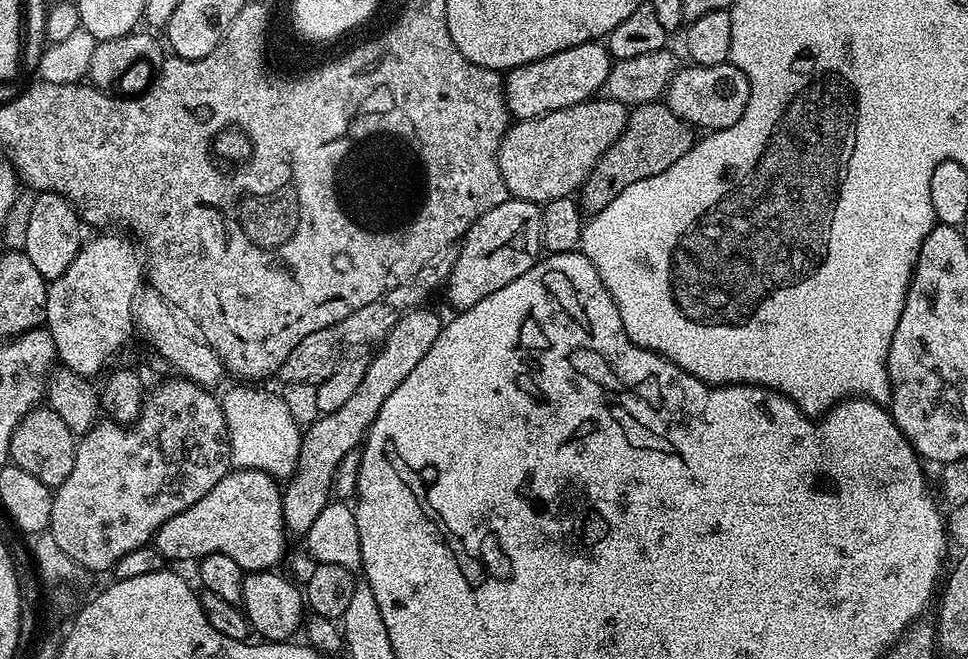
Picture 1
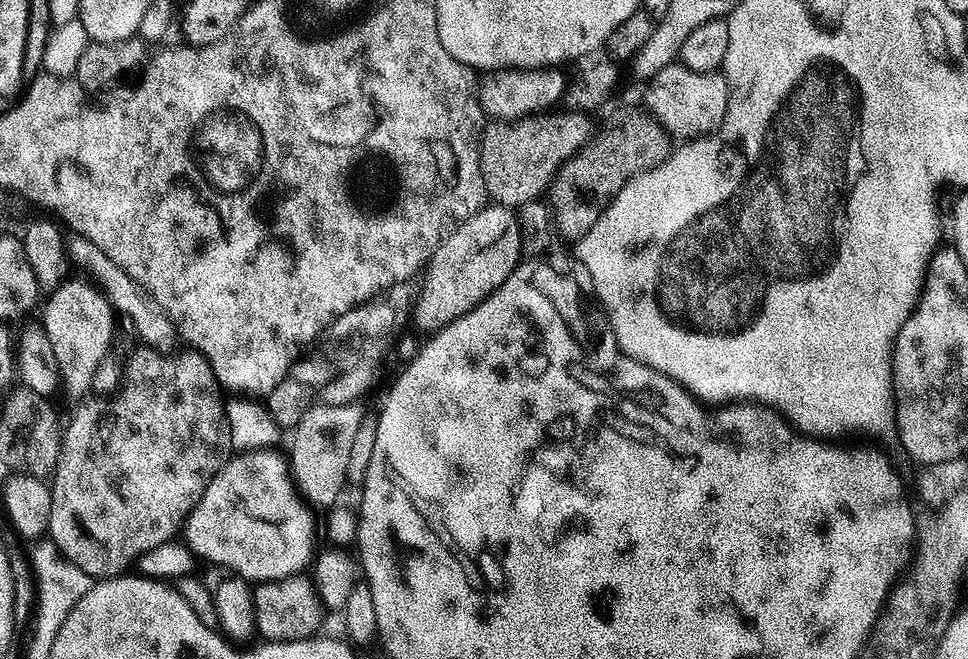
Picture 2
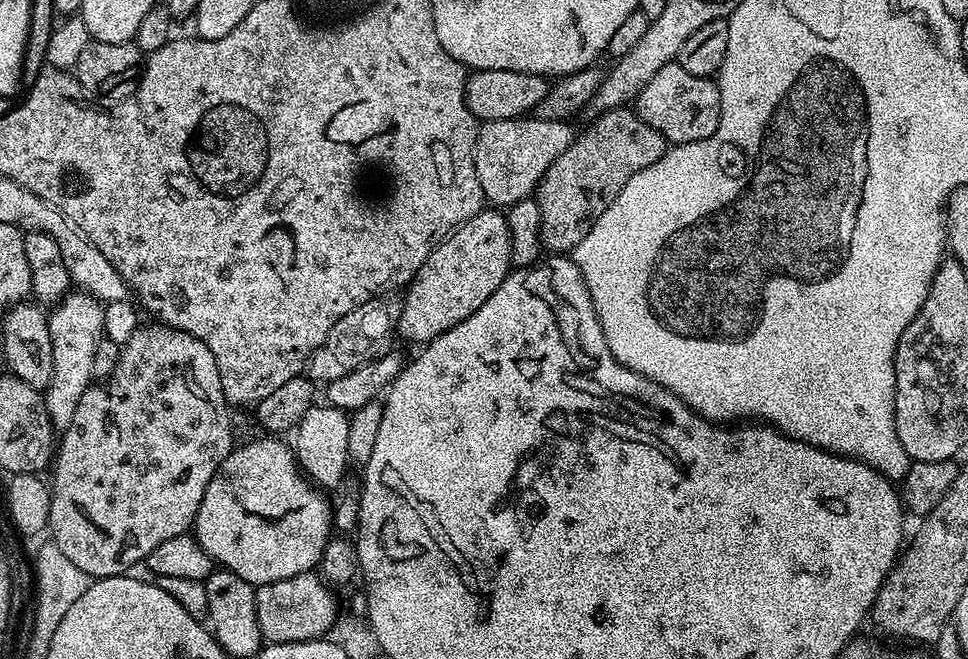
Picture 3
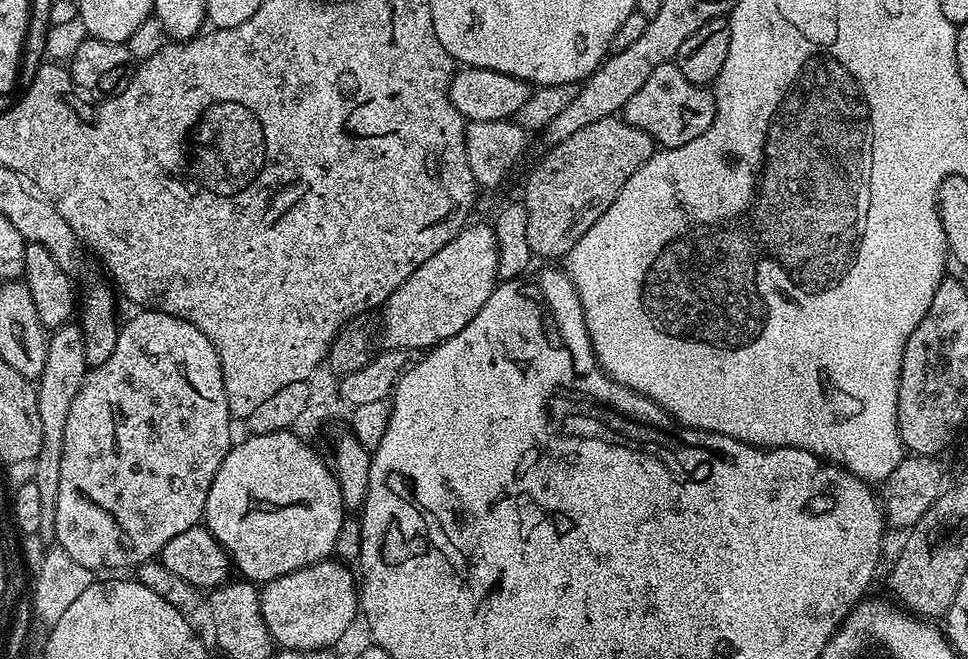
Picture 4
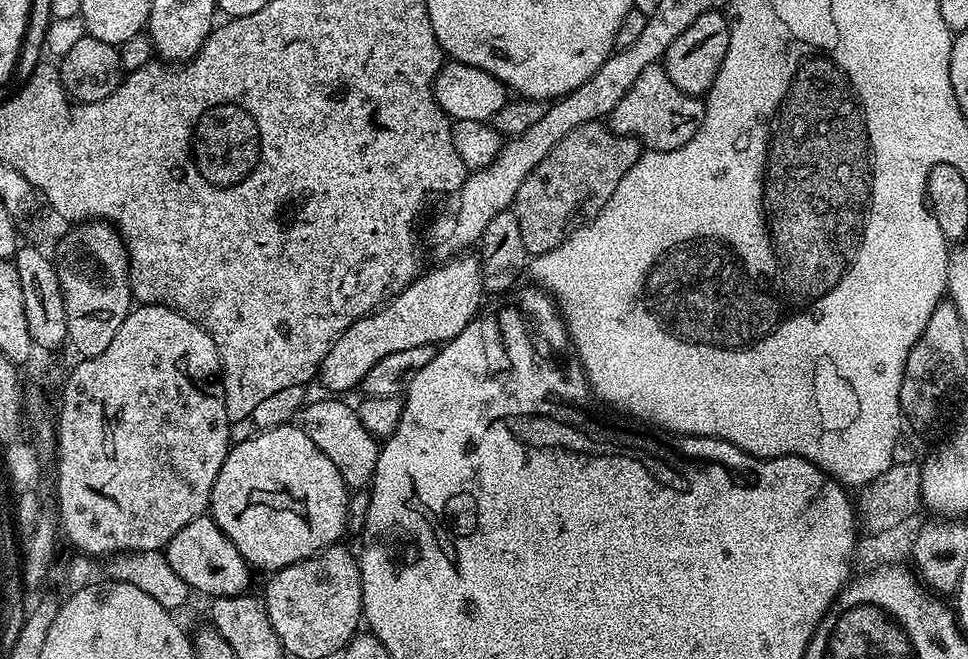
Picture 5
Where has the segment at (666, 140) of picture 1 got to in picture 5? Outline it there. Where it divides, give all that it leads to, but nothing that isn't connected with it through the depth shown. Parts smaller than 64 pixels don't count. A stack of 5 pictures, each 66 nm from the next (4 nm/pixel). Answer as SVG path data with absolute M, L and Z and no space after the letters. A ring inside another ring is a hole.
M604 122L570 130L570 134L566 134L566 138L562 138L562 142L558 142L558 146L554 146L554 150L550 150L550 154L546 154L546 158L542 158L542 162L538 162L538 166L534 166L530 174L526 174L526 182L518 186L514 211L529 257L535 258L554 250L568 237L571 228L581 228L589 220L593 220L602 210L602 206L610 202L610 194L614 194L618 182L622 182L626 170L630 170L630 166L638 162L641 151L640 141L632 136L613 132Z

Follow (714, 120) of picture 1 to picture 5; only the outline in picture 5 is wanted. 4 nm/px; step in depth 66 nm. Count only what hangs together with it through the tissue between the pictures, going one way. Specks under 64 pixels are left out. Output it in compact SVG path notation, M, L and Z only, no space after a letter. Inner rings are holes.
M663 63L651 64L638 74L634 86L622 94L614 110L606 117L606 123L613 132L623 136L632 136L640 141L645 149L654 152L678 150L678 146L686 146L704 121L704 100L698 96L691 96L670 80Z

